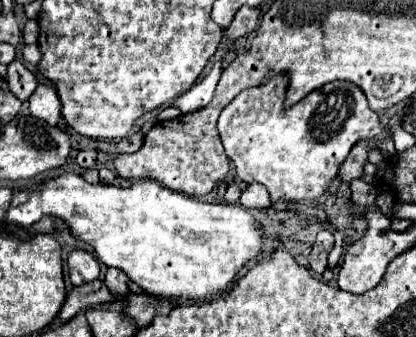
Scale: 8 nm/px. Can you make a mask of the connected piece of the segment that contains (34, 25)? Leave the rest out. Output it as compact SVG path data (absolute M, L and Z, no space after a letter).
M29 19L26 23L26 27L22 32L23 39L26 44L37 43L37 38L39 38L39 26L36 19Z

